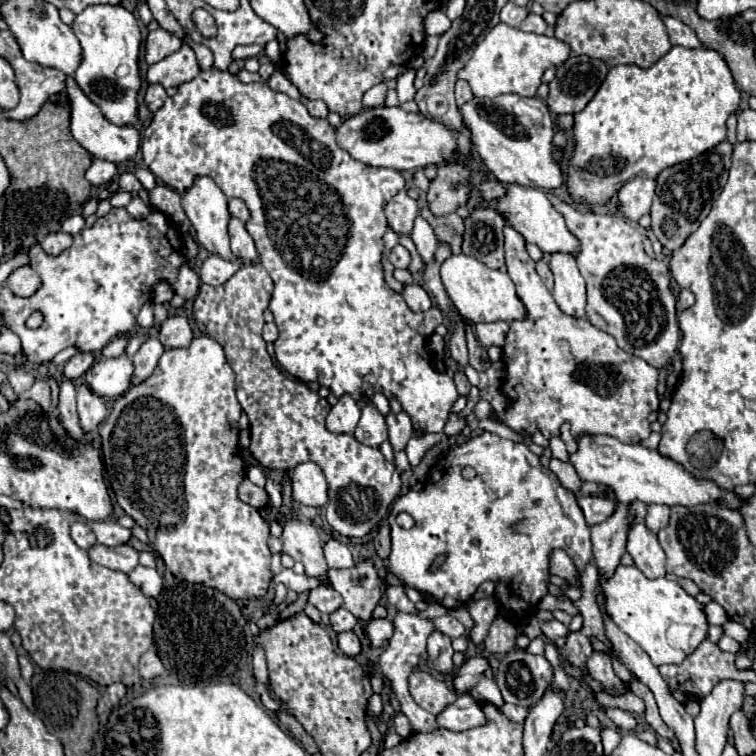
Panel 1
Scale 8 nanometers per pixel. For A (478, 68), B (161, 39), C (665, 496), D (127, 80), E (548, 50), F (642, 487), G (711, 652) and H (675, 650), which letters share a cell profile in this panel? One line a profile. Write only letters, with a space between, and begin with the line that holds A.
A E
B
C F
D
G
H

